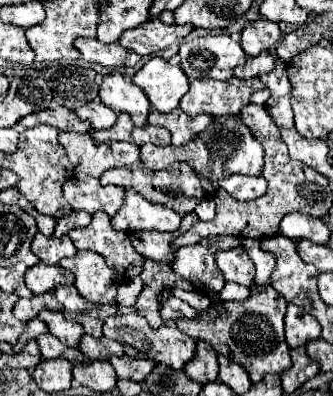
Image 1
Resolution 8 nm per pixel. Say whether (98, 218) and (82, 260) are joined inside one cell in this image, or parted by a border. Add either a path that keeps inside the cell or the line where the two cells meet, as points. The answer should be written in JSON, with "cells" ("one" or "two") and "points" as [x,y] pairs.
{"cells":"two","points":[[78,250],[88,249],[100,253],[106,259],[107,265],[109,265],[109,267],[112,267],[112,270],[115,271],[115,273],[117,274]]}

